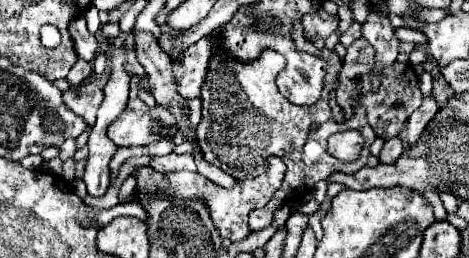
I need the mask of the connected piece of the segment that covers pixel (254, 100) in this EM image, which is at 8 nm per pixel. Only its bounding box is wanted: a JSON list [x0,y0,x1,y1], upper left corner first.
[196,21,376,231]

